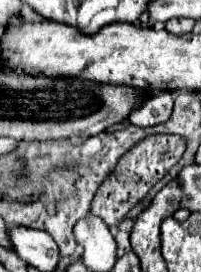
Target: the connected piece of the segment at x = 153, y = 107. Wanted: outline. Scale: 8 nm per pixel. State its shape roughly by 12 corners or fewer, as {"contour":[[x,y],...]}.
{"contour":[[170,92],[150,96],[130,112],[138,126],[166,122],[172,114]]}

